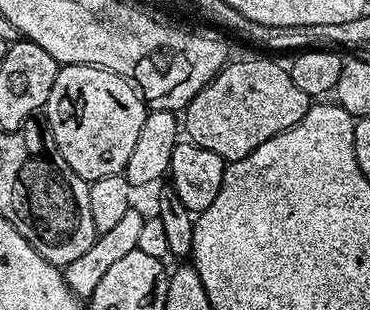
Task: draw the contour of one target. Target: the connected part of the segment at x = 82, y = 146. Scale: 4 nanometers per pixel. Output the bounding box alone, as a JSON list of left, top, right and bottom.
[43,65,147,182]

